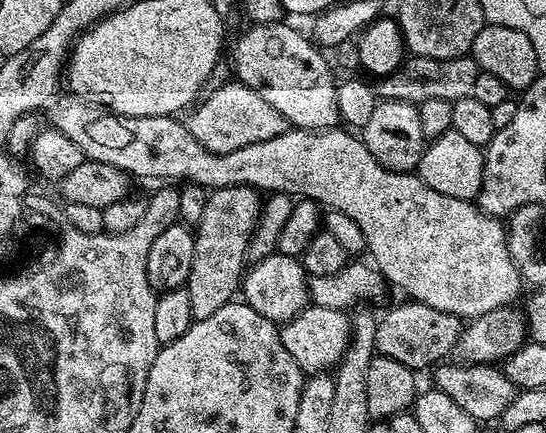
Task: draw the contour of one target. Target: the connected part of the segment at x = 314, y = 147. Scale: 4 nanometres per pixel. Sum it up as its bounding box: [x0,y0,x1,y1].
[54,96,521,320]

